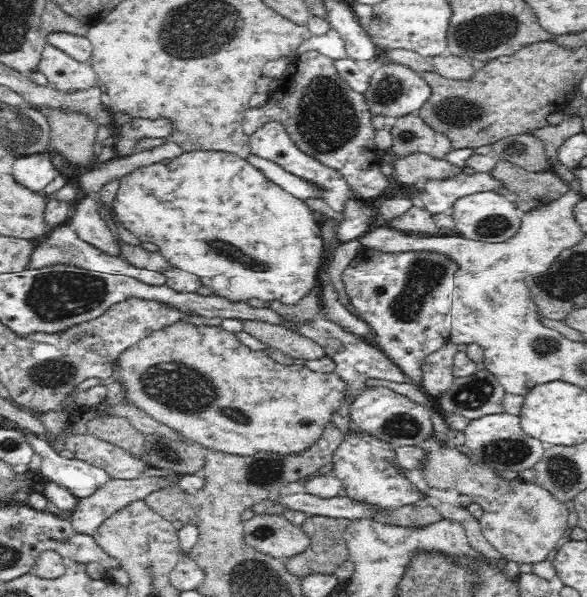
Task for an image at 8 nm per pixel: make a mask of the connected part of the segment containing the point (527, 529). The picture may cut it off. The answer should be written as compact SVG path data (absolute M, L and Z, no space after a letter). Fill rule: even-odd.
M428 437L419 447L429 451L427 461L425 461L425 475L423 475L423 479L427 481L426 484L435 487L435 489L457 489L463 495L473 496L475 503L479 503L483 507L481 529L484 537L508 561L531 564L551 558L553 552L569 536L568 530L570 528L567 519L569 519L570 512L566 505L553 496L550 491L547 491L546 488L522 480L503 481L485 464L471 461L467 455L463 455L457 449L439 445L439 441L435 437Z

